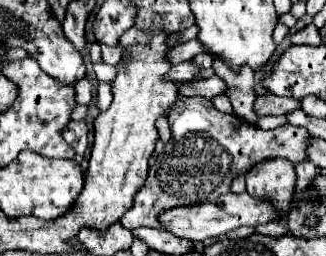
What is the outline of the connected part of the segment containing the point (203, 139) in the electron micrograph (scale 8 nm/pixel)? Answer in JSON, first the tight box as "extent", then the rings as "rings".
{"extent":[121,97,307,231],"rings":[[[203,97],[179,99],[169,111],[169,125],[172,131],[171,141],[163,147],[163,153],[159,153],[157,157],[157,163],[149,169],[147,183],[137,193],[133,207],[121,217],[121,225],[129,231],[137,227],[163,229],[159,225],[159,213],[175,207],[215,201],[219,195],[229,193],[233,177],[245,175],[253,165],[263,159],[283,157],[293,163],[307,159],[307,129],[283,125],[273,131],[263,131],[251,123],[239,125],[239,129],[235,129],[235,117],[217,111],[215,105]]]}

